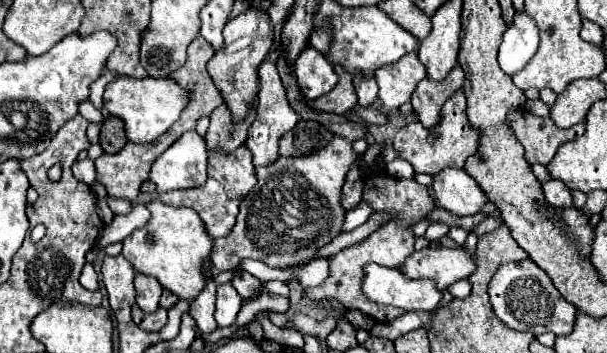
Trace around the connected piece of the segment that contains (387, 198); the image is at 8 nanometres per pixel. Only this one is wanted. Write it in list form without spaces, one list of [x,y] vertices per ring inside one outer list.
[[[370,175],[366,179],[364,185],[364,193],[362,193],[362,201],[368,203],[376,213],[390,213],[390,219],[376,229],[370,237],[366,237],[364,241],[342,249],[340,253],[336,253],[334,257],[330,257],[330,277],[318,285],[318,287],[304,287],[302,297],[304,299],[324,299],[324,297],[334,297],[338,299],[346,309],[358,309],[378,321],[394,321],[396,317],[400,317],[404,311],[402,309],[394,309],[394,307],[384,307],[384,305],[374,305],[370,301],[366,301],[366,297],[362,297],[360,291],[360,281],[362,281],[362,267],[366,263],[378,263],[384,267],[400,267],[402,261],[414,253],[414,241],[416,235],[412,233],[412,225],[416,225],[418,221],[422,221],[424,217],[428,217],[434,209],[434,203],[430,199],[430,193],[424,185],[416,183],[414,179],[398,179],[398,177],[388,177],[388,175]]]

